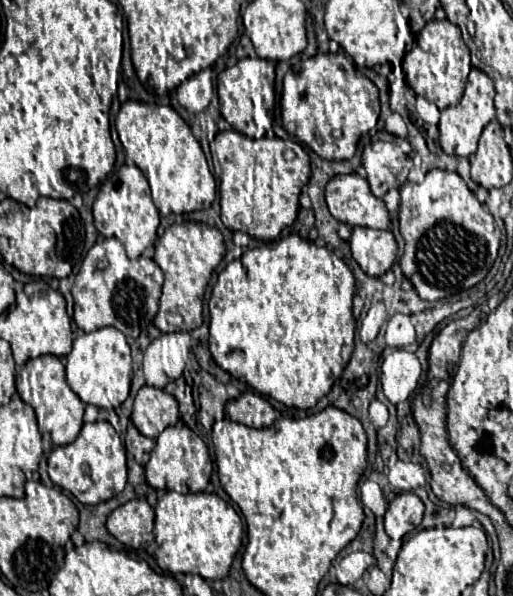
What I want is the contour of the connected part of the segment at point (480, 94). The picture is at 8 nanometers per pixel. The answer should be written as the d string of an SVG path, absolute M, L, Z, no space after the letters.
M472 69L468 75L466 91L462 101L456 107L448 107L442 111L438 129L440 129L440 147L446 155L458 155L458 157L470 157L476 153L476 143L482 133L482 129L496 117L494 109L494 83L492 79L482 73L480 69Z

